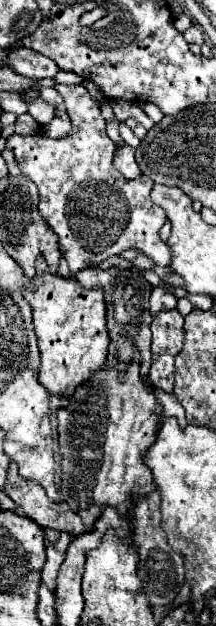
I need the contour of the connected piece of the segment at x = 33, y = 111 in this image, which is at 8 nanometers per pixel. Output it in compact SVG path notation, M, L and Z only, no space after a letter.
M34 88L34 92L24 92L26 100L28 102L28 114L38 122L38 124L48 124L54 116L56 116L56 108L52 104L46 104L42 102L40 94L38 94L38 88Z

